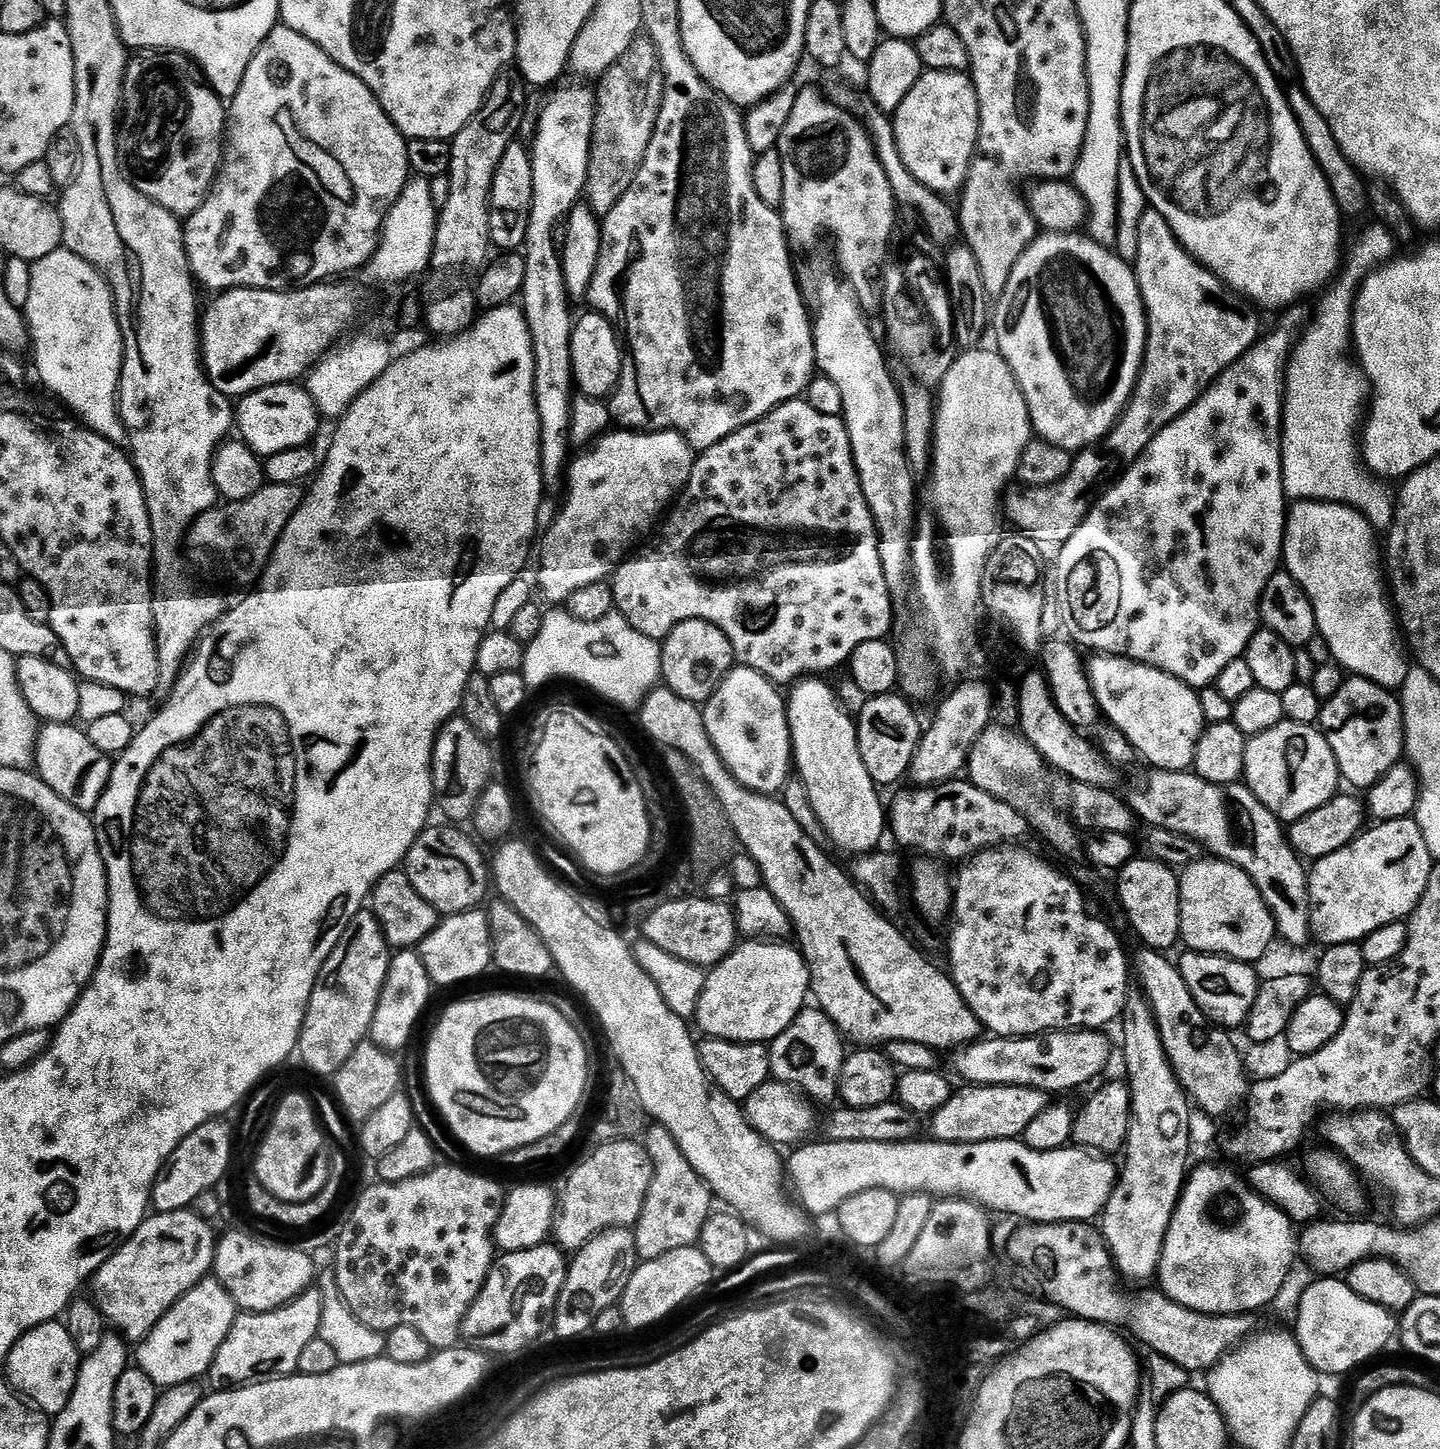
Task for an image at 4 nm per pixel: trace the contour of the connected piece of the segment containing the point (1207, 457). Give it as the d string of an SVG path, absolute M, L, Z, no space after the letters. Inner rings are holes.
M1272 332L1265 340L1264 337L1257 339L1239 360L1235 360L1221 376L1201 391L1200 397L1178 419L1170 422L1155 436L1146 451L1099 497L1098 502L1093 503L1087 518L1080 523L1078 530L1074 530L1072 537L1065 544L1059 545L1060 557L1056 560L1054 593L1057 606L1060 607L1063 631L1068 631L1067 635L1081 649L1093 648L1093 653L1096 654L1124 656L1137 664L1162 670L1197 690L1209 687L1218 678L1218 674L1230 666L1230 662L1245 655L1248 643L1261 623L1260 600L1263 591L1266 590L1268 580L1281 567L1284 554L1284 471L1280 461L1278 436L1268 429L1268 419L1281 403L1286 361L1293 346L1294 336L1292 340L1288 332ZM1112 564L1116 567L1116 580L1120 584L1112 584Z

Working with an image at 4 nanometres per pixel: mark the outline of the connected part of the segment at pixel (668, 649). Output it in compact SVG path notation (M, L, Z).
M705 620L682 622L662 642L660 674L663 683L671 692L686 698L691 704L700 706L708 701L733 667L731 642L726 634L722 634L722 630L718 630L718 626Z

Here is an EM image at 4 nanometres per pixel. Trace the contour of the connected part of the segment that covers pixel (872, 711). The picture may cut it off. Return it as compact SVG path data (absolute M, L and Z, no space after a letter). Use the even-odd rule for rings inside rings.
M900 694L873 695L858 713L856 737L862 762L877 786L896 784L909 775L909 768L912 767L912 760L922 737L920 720L911 706L913 707Z

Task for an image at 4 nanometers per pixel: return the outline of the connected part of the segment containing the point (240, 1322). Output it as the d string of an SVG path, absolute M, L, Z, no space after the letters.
M309 1290L301 1296L297 1296L281 1308L275 1308L273 1312L244 1312L237 1315L230 1334L226 1334L226 1342L218 1346L218 1354L212 1363L210 1381L212 1388L217 1392L226 1392L229 1388L243 1388L246 1384L261 1384L271 1380L281 1380L293 1375L298 1366L298 1357L302 1355L302 1349L320 1335L320 1323L322 1322L322 1297L319 1291Z

